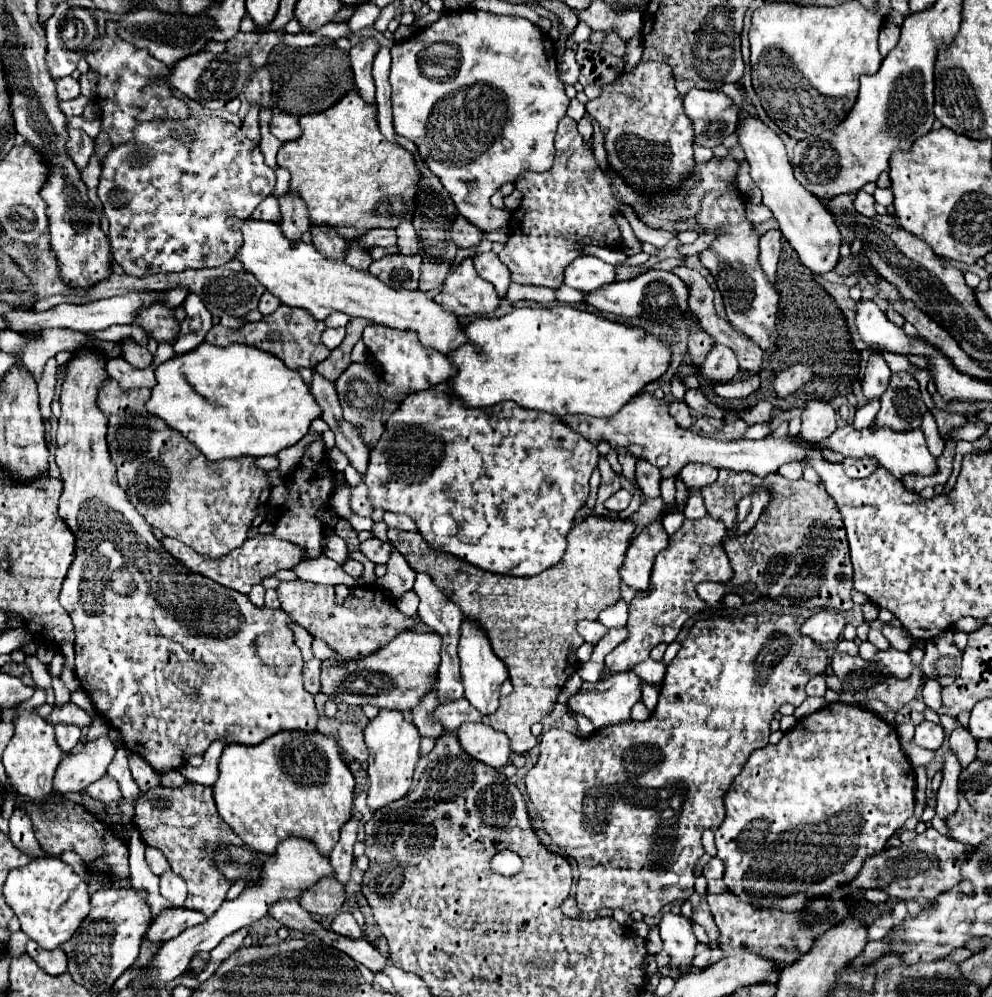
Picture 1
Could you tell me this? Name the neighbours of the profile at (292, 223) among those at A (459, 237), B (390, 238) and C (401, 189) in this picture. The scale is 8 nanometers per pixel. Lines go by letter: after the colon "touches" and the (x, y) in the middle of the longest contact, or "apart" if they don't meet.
A: apart
B: apart
C: touches (303, 201)

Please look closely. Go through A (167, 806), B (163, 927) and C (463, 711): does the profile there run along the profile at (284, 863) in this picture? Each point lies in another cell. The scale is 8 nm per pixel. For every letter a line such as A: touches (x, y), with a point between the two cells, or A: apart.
A: touches (217, 908)
B: touches (186, 929)
C: apart

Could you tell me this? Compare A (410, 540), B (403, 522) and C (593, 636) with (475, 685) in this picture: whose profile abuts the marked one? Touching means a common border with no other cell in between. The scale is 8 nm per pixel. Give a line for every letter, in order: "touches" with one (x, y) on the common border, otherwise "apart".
A: touches (490, 644)
B: apart
C: apart

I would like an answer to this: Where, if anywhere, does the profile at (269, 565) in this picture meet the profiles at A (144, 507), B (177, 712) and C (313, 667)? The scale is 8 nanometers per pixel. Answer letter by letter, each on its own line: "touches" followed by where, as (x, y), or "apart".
A: touches (202, 553)
B: touches (199, 572)
C: apart

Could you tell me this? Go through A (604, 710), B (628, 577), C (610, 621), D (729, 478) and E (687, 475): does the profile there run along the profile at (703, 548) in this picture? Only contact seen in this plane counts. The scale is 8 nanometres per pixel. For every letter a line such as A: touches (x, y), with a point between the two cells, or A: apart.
A: touches (614, 673)
B: touches (652, 567)
C: touches (628, 616)
D: touches (717, 519)
E: apart

